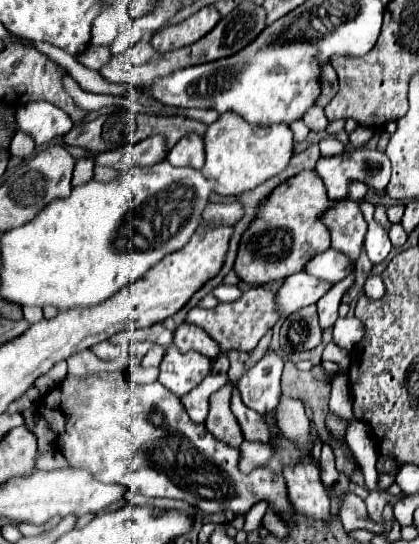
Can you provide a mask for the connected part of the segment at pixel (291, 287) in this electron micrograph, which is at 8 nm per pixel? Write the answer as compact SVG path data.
M299 271L285 279L285 285L277 291L280 319L273 327L274 336L270 350L278 351L280 349L279 333L283 321L297 309L317 303L331 287L333 287L331 283L321 281L319 277L313 277L305 271Z

